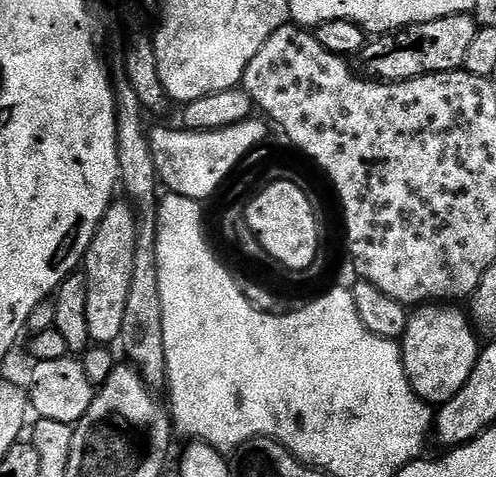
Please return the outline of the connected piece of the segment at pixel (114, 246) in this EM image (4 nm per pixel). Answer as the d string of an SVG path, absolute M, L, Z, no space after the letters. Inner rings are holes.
M112 201L105 212L87 254L81 272L87 277L85 316L89 319L89 336L95 344L119 342L121 324L125 324L125 303L129 301L129 284L133 284L133 252L137 248L137 211L130 201Z

